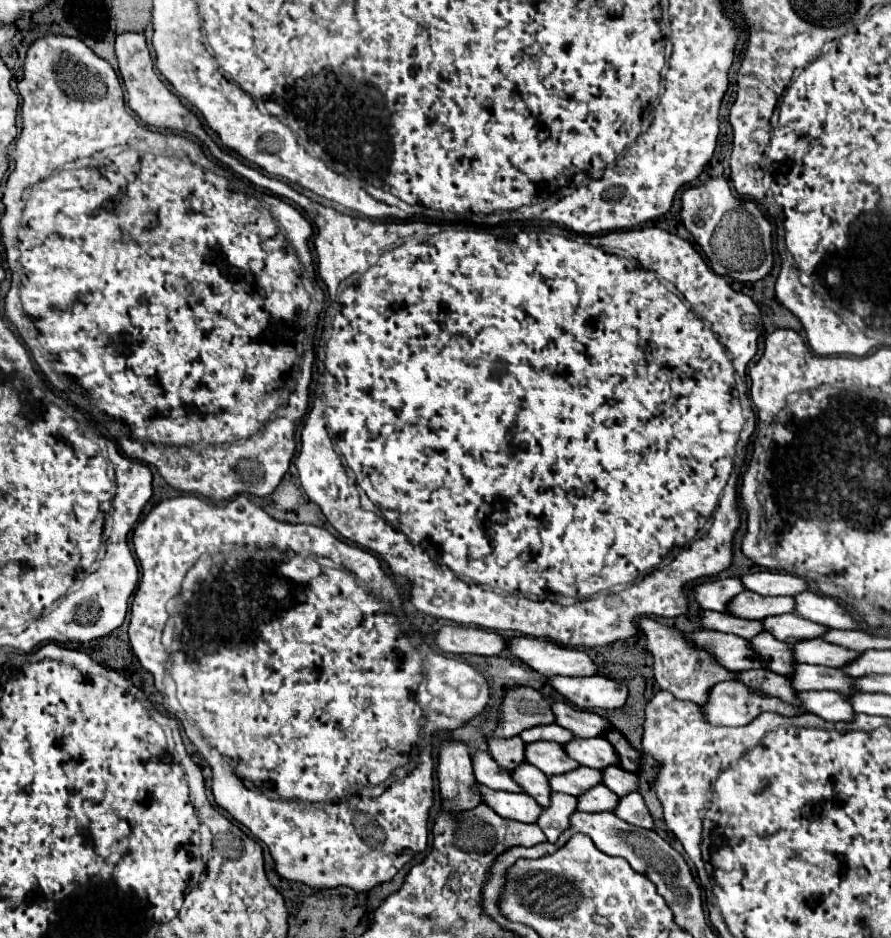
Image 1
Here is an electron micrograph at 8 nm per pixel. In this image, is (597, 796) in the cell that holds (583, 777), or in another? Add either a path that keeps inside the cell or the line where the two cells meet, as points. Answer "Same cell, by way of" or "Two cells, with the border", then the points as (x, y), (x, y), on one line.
Two cells, with the border (577, 798), (581, 794), (587, 793), (590, 789), (592, 789), (593, 786), (603, 784)

